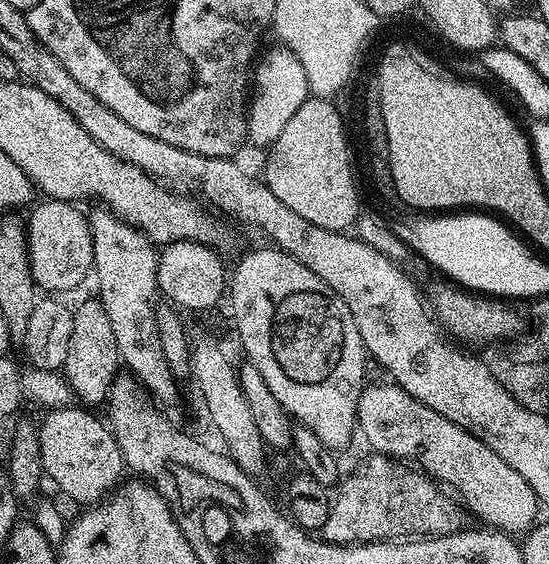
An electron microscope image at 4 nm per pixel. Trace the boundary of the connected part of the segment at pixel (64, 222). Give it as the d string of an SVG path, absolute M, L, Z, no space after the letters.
M47 198L25 220L27 255L30 258L31 276L35 288L46 293L70 291L85 281L94 266L94 246L90 221L77 211L73 202Z

